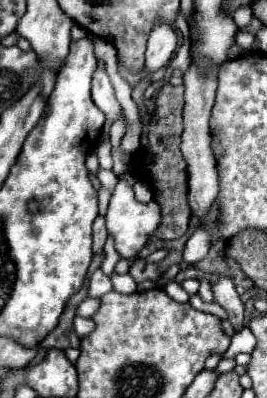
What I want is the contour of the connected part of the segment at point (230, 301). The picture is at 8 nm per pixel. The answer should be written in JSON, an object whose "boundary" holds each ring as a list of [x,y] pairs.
{"boundary":[[[219,276],[215,284],[211,284],[211,290],[215,294],[215,302],[221,304],[229,312],[229,322],[235,330],[241,330],[245,326],[243,320],[243,302],[239,294],[235,292],[235,284],[229,276]]]}

